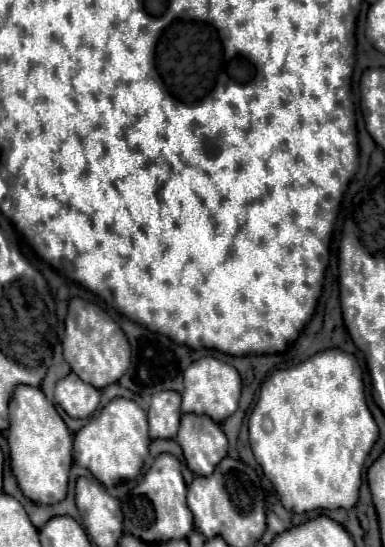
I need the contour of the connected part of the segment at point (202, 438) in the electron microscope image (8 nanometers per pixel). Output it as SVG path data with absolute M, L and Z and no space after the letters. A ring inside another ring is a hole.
M182 414L176 442L180 444L180 448L184 452L186 466L196 476L210 476L214 472L216 464L228 454L228 440L226 440L226 434L222 432L222 428L216 422L212 422L210 418L204 418L198 414Z

